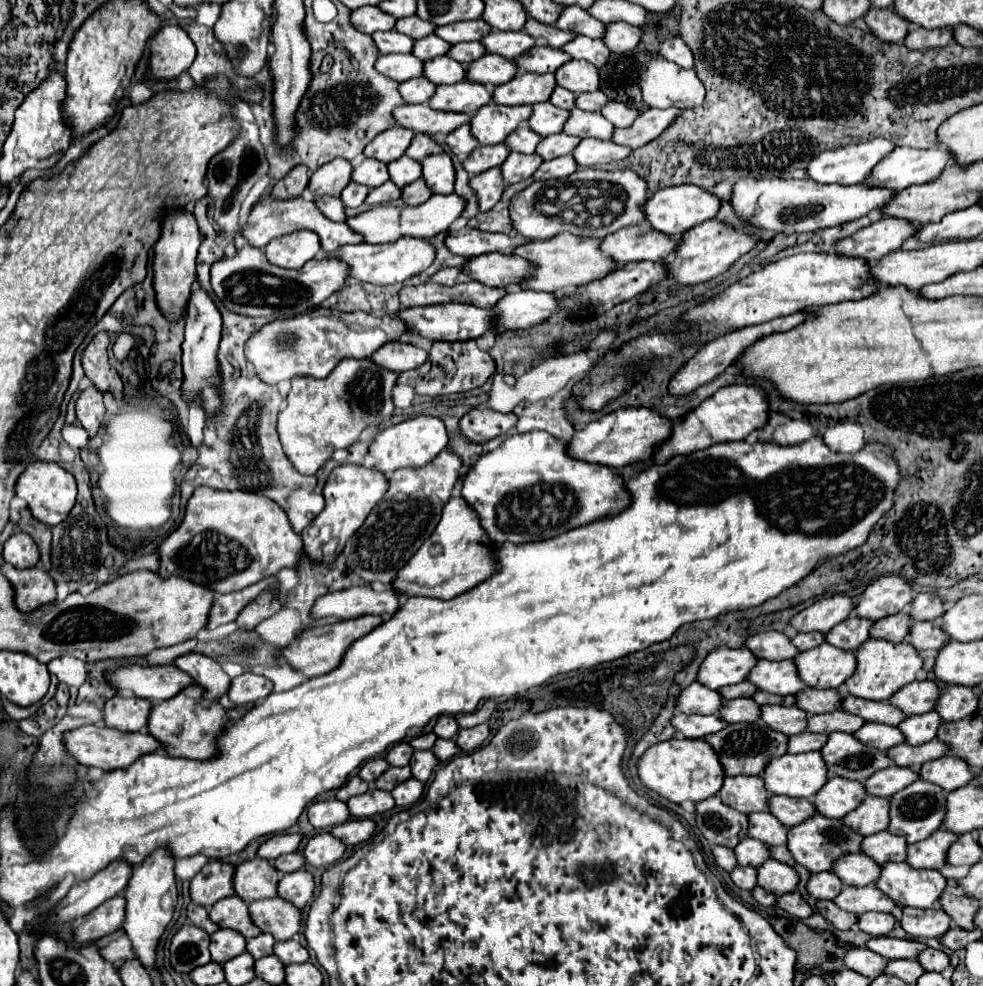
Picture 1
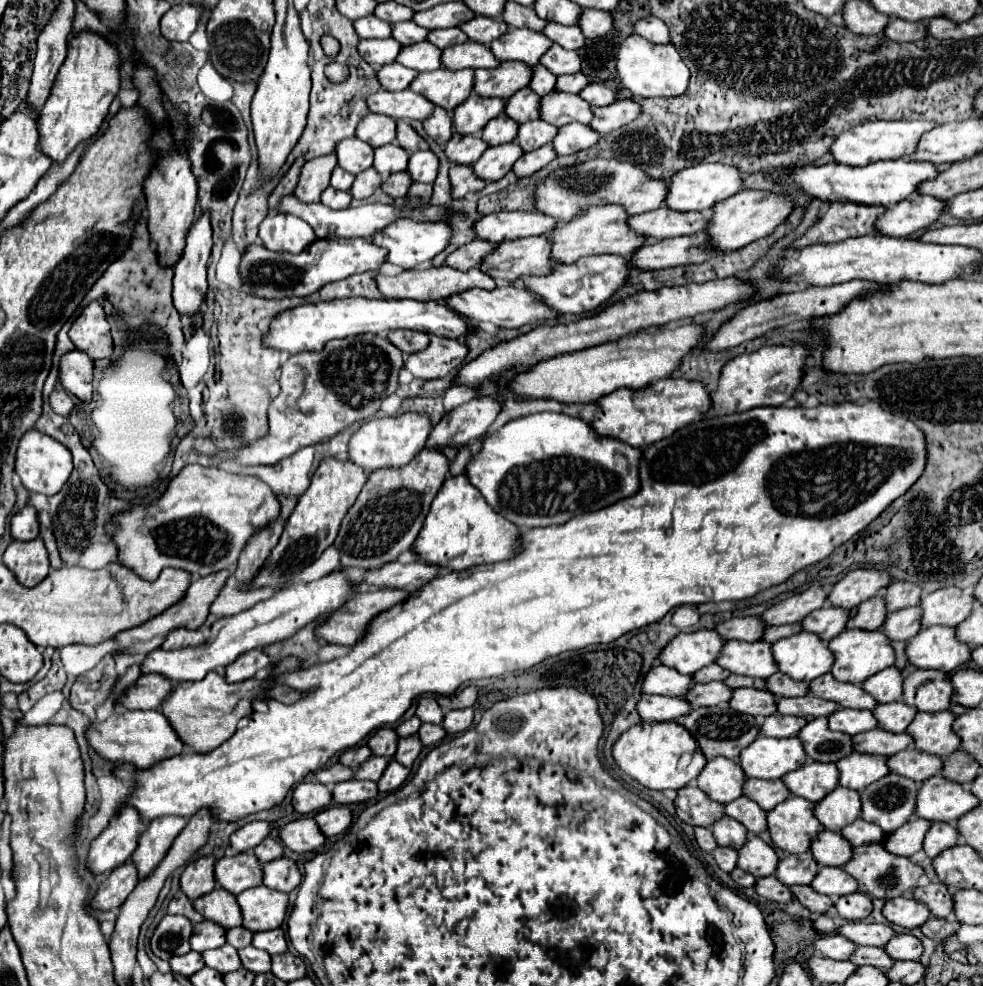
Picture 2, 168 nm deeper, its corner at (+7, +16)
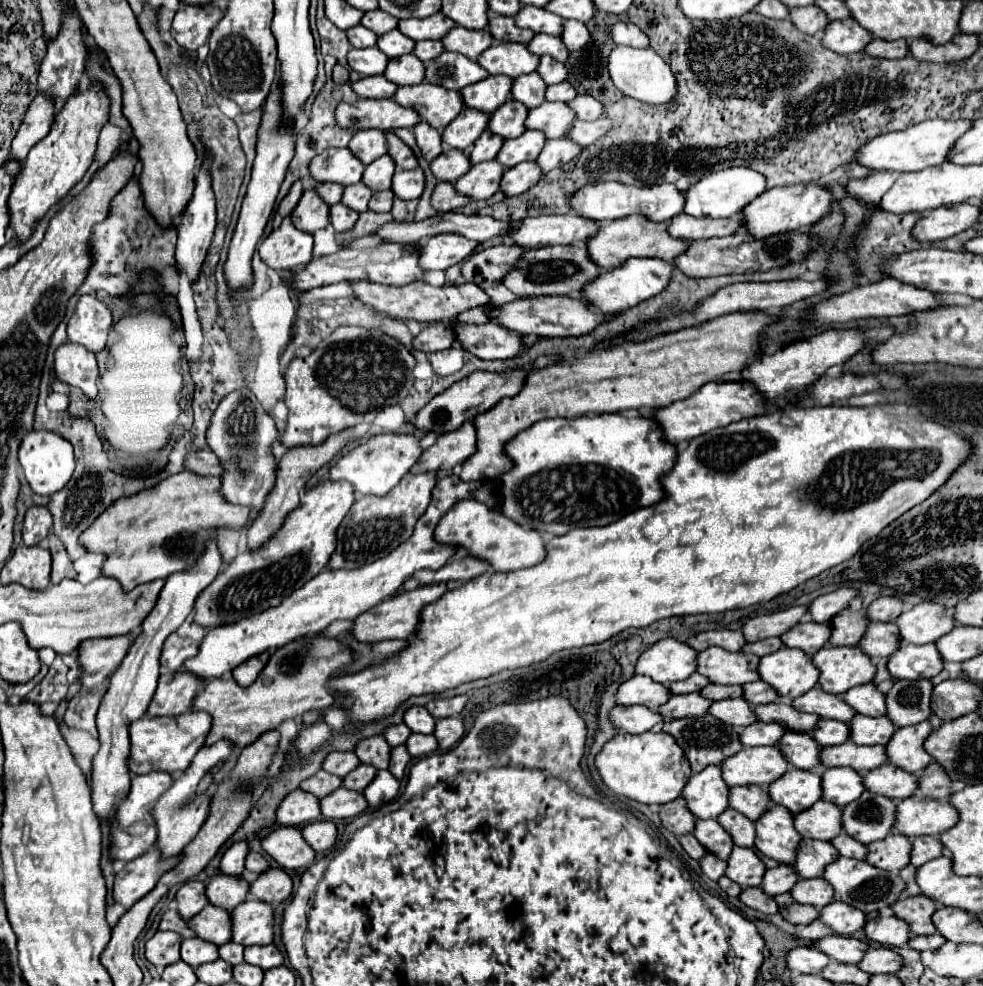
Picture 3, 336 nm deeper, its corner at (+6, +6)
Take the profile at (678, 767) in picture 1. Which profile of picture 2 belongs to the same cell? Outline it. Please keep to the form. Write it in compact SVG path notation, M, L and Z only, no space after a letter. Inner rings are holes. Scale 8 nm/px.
M642 722L638 726L628 728L614 742L612 756L616 766L630 778L640 782L644 788L660 792L666 788L680 790L692 784L706 764L706 758L696 746L696 740L688 732L684 732L684 728L676 722L654 722L654 724Z

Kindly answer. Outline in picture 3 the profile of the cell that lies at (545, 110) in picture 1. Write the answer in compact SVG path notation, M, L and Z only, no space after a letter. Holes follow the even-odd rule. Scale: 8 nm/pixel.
M509 98L501 108L491 114L489 130L503 138L517 138L525 132L525 118L529 110L521 102Z

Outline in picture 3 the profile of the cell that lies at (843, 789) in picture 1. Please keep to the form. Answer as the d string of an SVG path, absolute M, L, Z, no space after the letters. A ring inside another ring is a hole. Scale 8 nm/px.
M797 768L789 770L785 778L777 778L777 782L769 786L769 796L775 804L785 806L793 814L799 814L823 798L821 774Z

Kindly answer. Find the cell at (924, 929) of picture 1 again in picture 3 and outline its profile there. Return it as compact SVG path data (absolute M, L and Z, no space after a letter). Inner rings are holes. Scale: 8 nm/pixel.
M877 916L869 920L863 930L869 940L879 942L889 948L901 948L911 938L909 924L897 916Z

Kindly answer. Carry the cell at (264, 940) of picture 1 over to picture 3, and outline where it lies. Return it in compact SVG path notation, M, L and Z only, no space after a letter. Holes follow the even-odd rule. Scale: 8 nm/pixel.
M227 942L223 946L219 946L219 956L229 962L229 964L241 964L243 962L243 946L241 944L235 944L235 942Z

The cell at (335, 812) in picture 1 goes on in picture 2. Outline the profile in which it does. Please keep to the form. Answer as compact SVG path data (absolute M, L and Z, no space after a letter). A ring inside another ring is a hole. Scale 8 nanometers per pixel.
M300 782L292 792L292 808L300 814L318 812L332 804L332 792L318 782Z

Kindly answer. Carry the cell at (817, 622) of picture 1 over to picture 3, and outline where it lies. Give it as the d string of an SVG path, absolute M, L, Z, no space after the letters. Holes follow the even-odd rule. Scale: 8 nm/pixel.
M793 606L793 608L781 610L781 612L749 618L743 624L743 634L745 634L747 642L757 642L757 640L763 640L769 636L783 636L785 630L791 630L795 624L799 624L799 620L807 612L809 612L807 606Z

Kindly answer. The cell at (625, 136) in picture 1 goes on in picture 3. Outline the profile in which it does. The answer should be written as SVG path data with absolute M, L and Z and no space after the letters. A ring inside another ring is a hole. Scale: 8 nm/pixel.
M607 116L593 120L593 122L577 120L577 122L573 122L573 130L569 132L569 138L581 146L591 146L601 136L605 136L609 130L611 130L611 120Z

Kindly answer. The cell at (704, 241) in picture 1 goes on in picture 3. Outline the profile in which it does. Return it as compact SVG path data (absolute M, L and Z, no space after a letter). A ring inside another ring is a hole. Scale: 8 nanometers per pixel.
M795 184L795 186L777 186L771 190L765 190L759 198L749 202L743 210L743 228L749 236L755 240L763 240L775 234L795 232L805 226L811 226L819 218L823 218L829 212L831 206L831 194L827 188L817 184Z

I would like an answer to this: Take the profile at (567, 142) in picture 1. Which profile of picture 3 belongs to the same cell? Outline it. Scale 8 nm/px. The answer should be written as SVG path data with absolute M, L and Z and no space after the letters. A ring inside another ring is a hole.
M527 130L521 134L521 138L505 140L505 146L497 154L497 162L501 162L505 168L513 168L519 162L535 160L543 146L545 146L545 134L541 130Z

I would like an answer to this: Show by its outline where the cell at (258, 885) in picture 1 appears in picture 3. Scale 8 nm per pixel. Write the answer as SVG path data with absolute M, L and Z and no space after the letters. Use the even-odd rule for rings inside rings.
M217 874L207 884L207 898L213 906L221 906L225 910L233 910L241 902L245 902L249 894L249 882L245 876L229 876Z

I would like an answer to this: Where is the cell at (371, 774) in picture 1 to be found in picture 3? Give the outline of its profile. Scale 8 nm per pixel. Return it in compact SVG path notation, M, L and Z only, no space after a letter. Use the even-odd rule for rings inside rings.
M331 752L325 762L323 762L323 770L327 770L329 774L341 776L345 778L349 772L353 772L361 762L357 760L357 756L353 752Z

